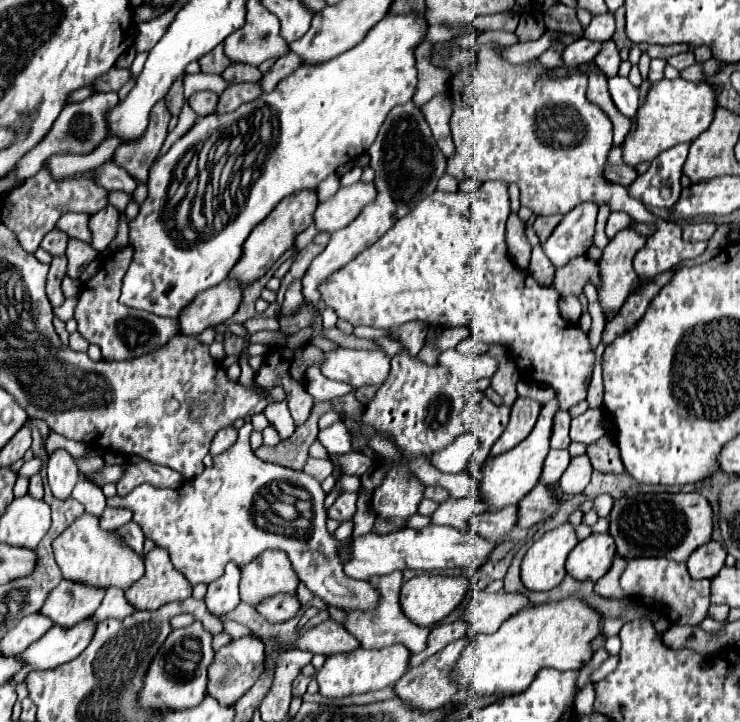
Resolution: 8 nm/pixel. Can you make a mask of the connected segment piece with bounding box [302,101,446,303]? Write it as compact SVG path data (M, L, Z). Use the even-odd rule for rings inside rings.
M412 101L394 107L388 113L376 141L368 149L368 155L370 167L374 169L374 185L378 195L372 203L368 203L368 207L364 207L364 211L360 211L360 215L350 225L346 225L340 231L334 231L328 247L320 255L316 255L308 273L302 279L302 293L306 301L318 303L318 285L328 275L332 275L356 255L360 255L364 249L368 249L372 243L376 243L400 217L410 213L422 199L432 195L436 191L438 179L444 175L446 169L446 159L436 147L436 141L430 133L428 123L424 121L420 107L416 107Z

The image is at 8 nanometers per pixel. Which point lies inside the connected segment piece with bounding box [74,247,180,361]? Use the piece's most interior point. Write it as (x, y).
(121, 333)

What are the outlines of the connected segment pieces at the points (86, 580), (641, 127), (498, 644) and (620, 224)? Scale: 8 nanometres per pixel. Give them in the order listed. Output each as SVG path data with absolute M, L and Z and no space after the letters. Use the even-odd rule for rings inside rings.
M84 513L78 517L54 543L54 557L62 571L62 577L88 587L110 589L118 587L126 591L144 575L144 559L120 543L114 531L102 531L98 527L98 517Z
M682 77L662 79L658 83L652 83L644 103L640 103L638 107L636 129L622 143L624 163L630 167L636 167L638 163L644 163L644 161L650 163L662 151L684 141L694 141L712 123L714 109L716 109L716 95L708 83L694 85L690 81L684 81Z
M576 595L526 607L504 621L496 633L476 635L464 649L452 677L462 689L474 691L476 697L522 693L544 667L556 671L582 669L594 655L592 639L602 633L600 625L600 611L592 609L592 605Z
M610 213L608 223L606 223L606 235L612 239L620 229L626 229L630 225L630 217L626 213Z

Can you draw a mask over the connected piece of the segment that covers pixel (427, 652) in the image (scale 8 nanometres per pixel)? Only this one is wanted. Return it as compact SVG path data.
M454 621L454 623L442 623L442 625L434 625L430 629L430 635L428 635L428 643L426 643L426 649L420 651L420 653L414 653L412 659L410 659L410 667L416 667L420 665L424 659L428 659L430 655L434 655L436 651L440 651L442 647L446 647L448 643L464 637L466 633L466 623L464 621Z

